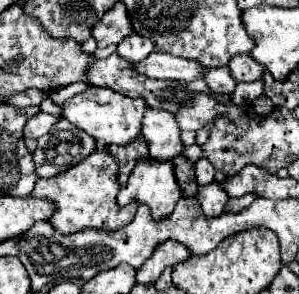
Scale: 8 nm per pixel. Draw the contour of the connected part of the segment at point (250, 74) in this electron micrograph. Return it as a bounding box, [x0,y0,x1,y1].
[228,55,264,81]

